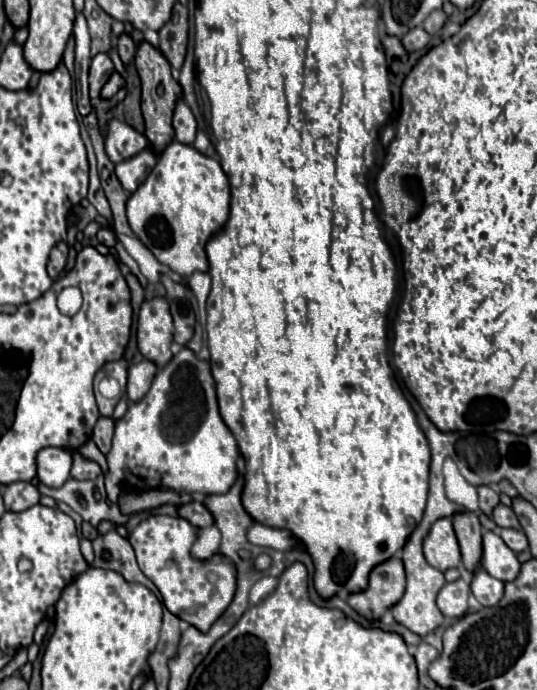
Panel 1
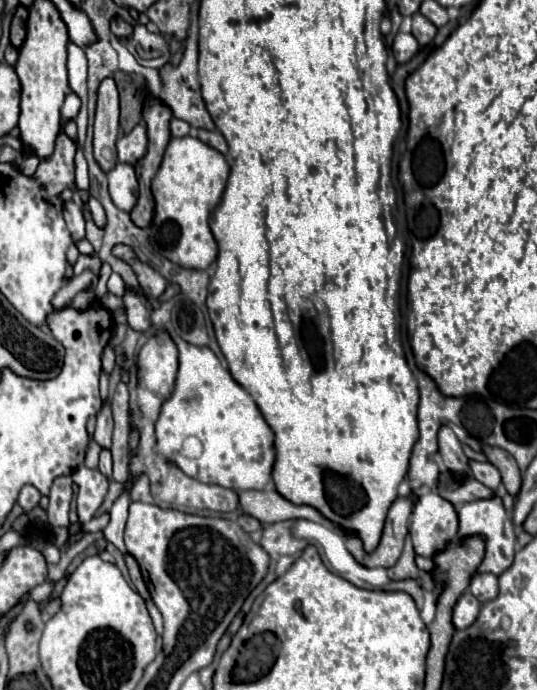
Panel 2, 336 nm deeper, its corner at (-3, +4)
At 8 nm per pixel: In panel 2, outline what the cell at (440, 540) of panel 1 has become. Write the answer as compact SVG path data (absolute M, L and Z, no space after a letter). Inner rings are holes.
M439 492L421 496L415 502L409 534L413 548L419 556L431 558L437 550L445 548L447 542L457 536L457 512Z

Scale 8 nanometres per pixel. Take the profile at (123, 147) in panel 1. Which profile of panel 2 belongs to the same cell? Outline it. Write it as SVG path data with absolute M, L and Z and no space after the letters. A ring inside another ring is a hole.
M137 124L129 134L123 134L116 143L119 162L135 164L147 152L147 128L145 124Z

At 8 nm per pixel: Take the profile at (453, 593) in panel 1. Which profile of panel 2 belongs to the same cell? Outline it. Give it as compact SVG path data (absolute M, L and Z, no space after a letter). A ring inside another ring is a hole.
M469 590L463 592L459 596L455 608L453 608L453 624L455 624L455 628L463 630L463 628L471 626L475 622L475 618L477 618L479 610L481 610L481 602Z

